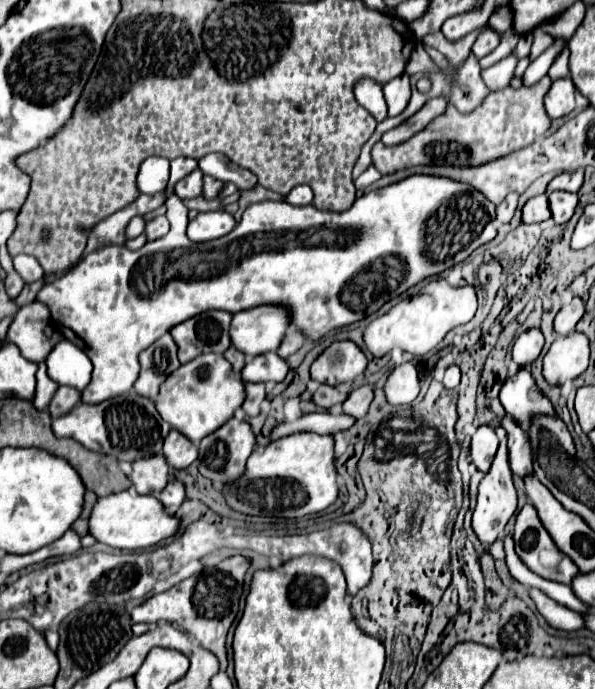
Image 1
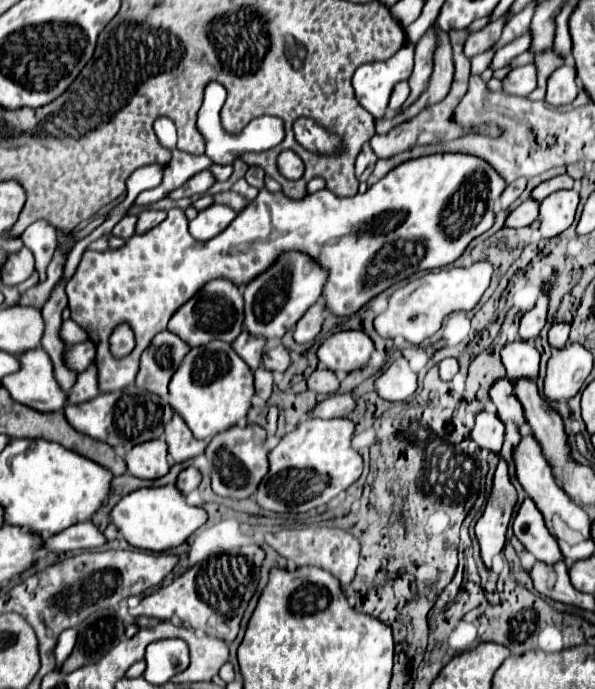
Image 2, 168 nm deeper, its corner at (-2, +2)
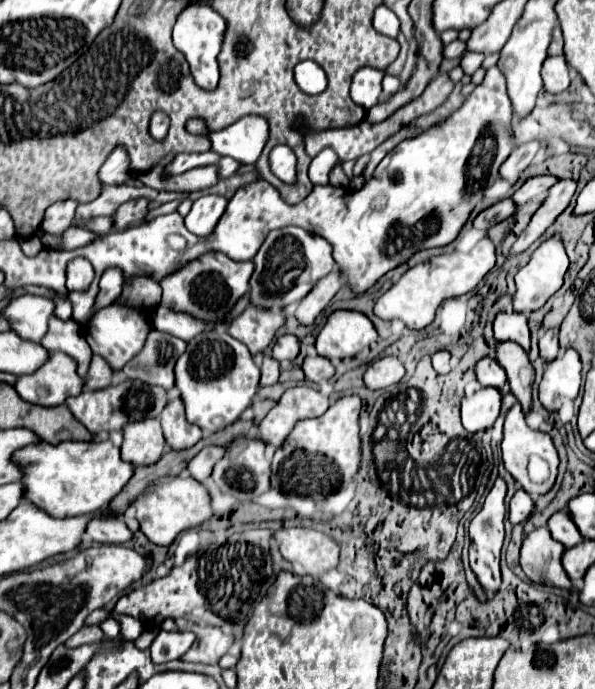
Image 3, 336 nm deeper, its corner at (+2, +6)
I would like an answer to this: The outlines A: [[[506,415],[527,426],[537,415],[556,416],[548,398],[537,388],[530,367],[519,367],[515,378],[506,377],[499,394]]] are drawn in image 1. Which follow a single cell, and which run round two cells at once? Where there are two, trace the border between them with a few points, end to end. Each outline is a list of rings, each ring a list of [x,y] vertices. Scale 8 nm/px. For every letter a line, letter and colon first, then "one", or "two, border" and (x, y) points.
A: one

